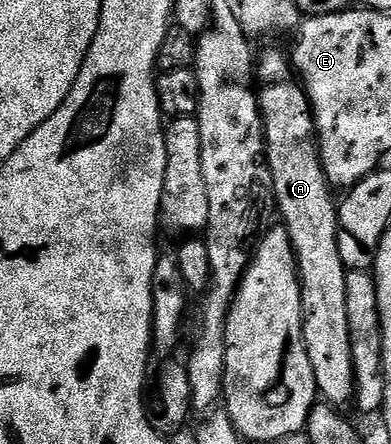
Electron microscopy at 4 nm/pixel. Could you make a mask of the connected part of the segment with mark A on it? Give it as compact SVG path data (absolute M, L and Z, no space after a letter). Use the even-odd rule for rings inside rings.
M298 82L295 83L271 83L268 85L264 91L260 90L258 92L259 97L259 110L263 114L263 133L265 136L265 167L266 170L269 172L269 187L271 183L271 187L275 190L275 203L279 206L279 211L283 214L283 219L281 219L282 226L286 227L287 232L289 233L289 237L291 238L291 244L293 245L293 249L295 250L295 260L299 262L299 284L301 285L301 297L303 298L303 336L305 337L305 349L309 353L309 365L313 365L313 373L315 374L315 389L316 392L326 402L330 403L332 407L336 409L343 409L346 408L346 403L349 404L355 398L355 366L353 365L353 345L351 344L351 330L349 329L349 309L347 308L347 266L341 261L341 252L337 249L337 225L339 224L339 208L337 206L337 199L334 199L331 194L333 194L333 188L330 183L327 182L327 174L323 171L323 160L319 157L319 149L317 146L317 132L315 129L315 117L311 110L311 101L307 97L306 91L303 90L302 86Z

